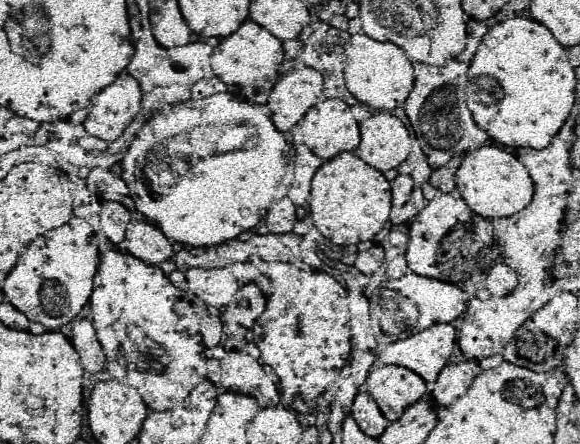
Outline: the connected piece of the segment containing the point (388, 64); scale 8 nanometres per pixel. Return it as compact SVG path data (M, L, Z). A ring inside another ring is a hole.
M352 35L350 43L344 47L342 59L348 93L372 109L394 109L402 105L414 87L412 63L408 61L406 53L394 43L378 43L366 35Z

